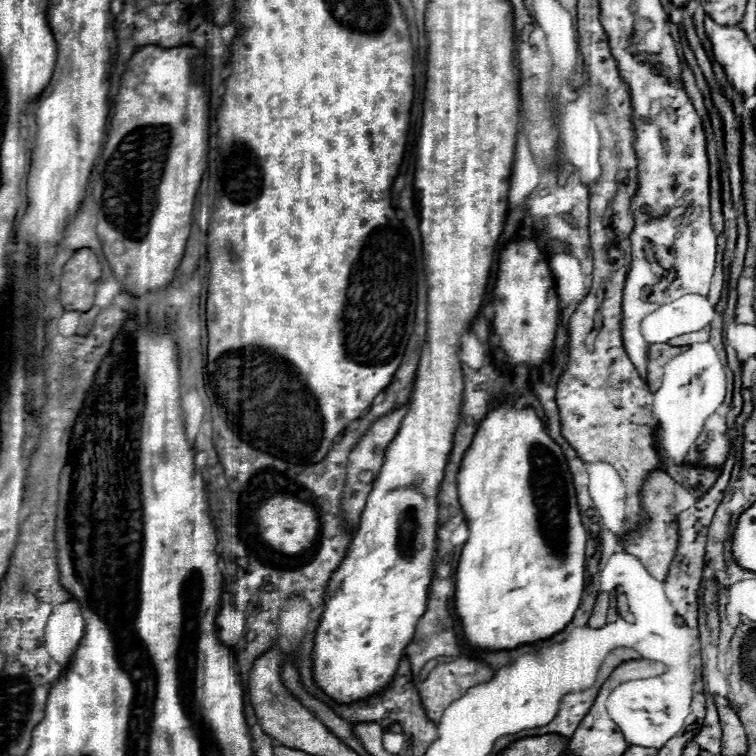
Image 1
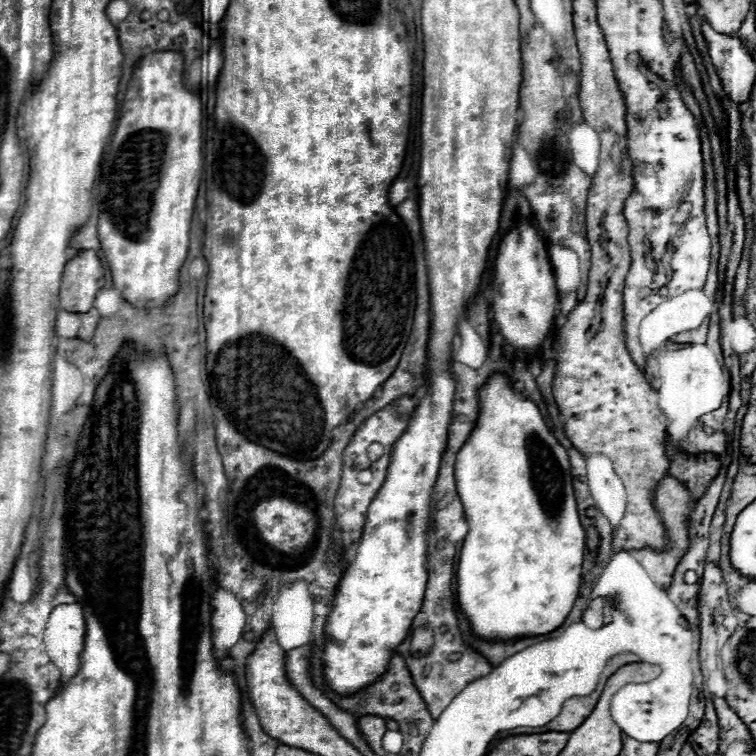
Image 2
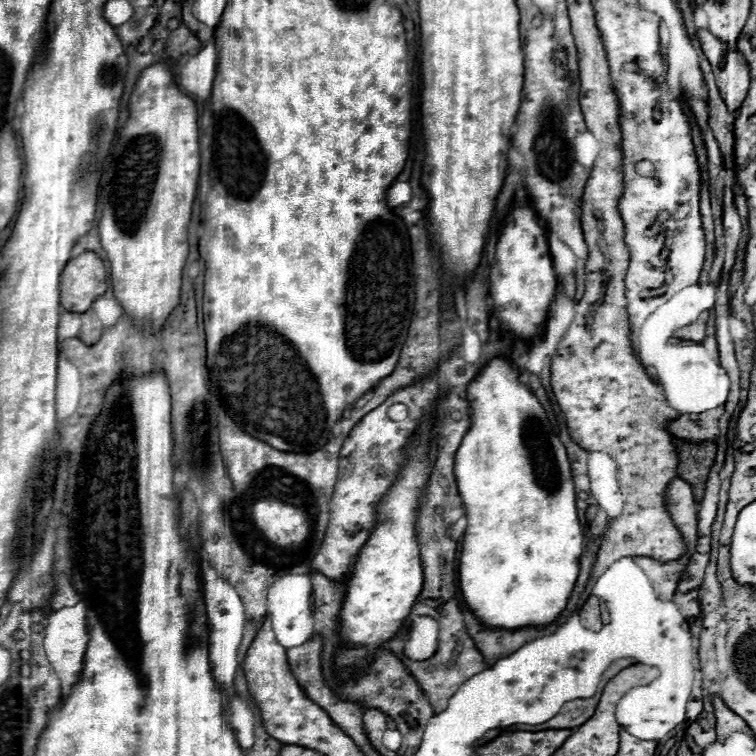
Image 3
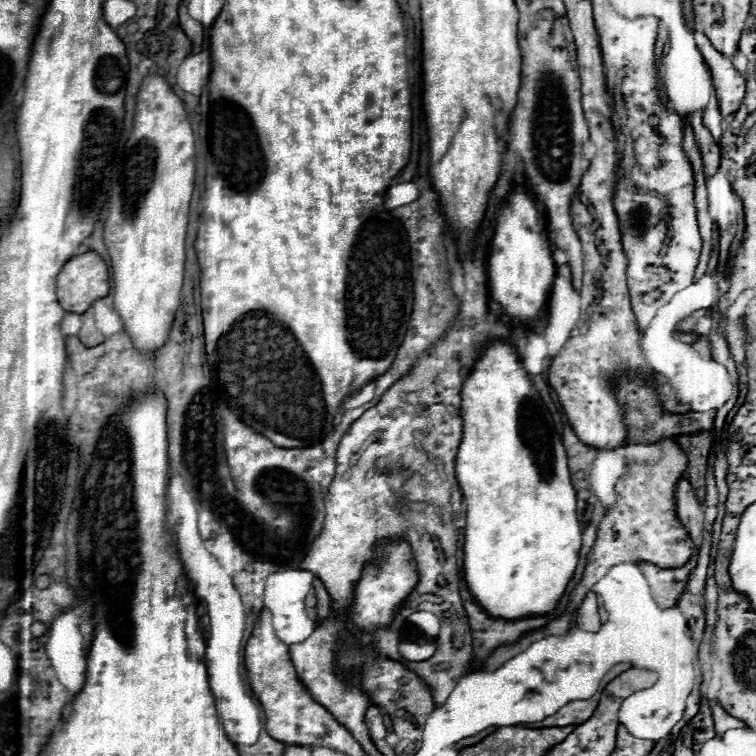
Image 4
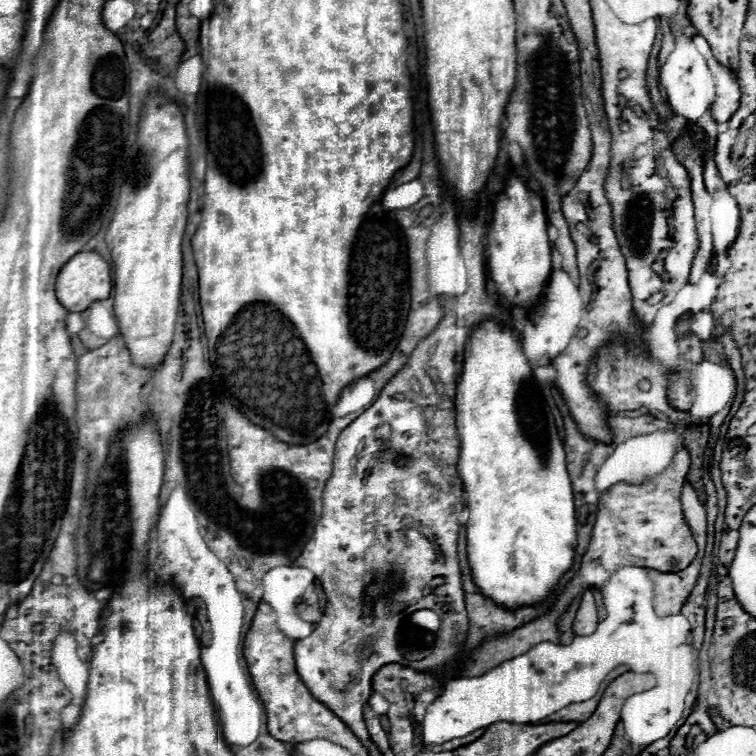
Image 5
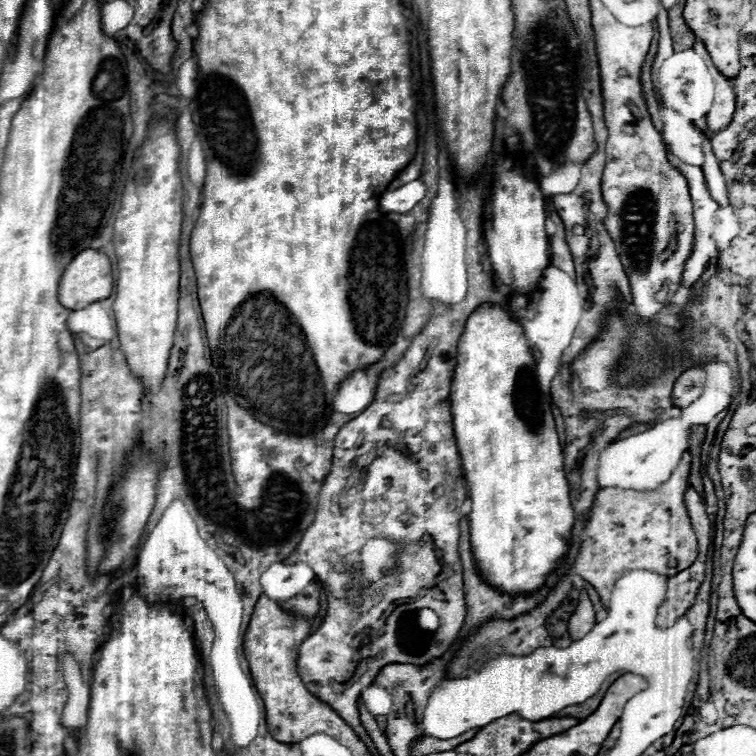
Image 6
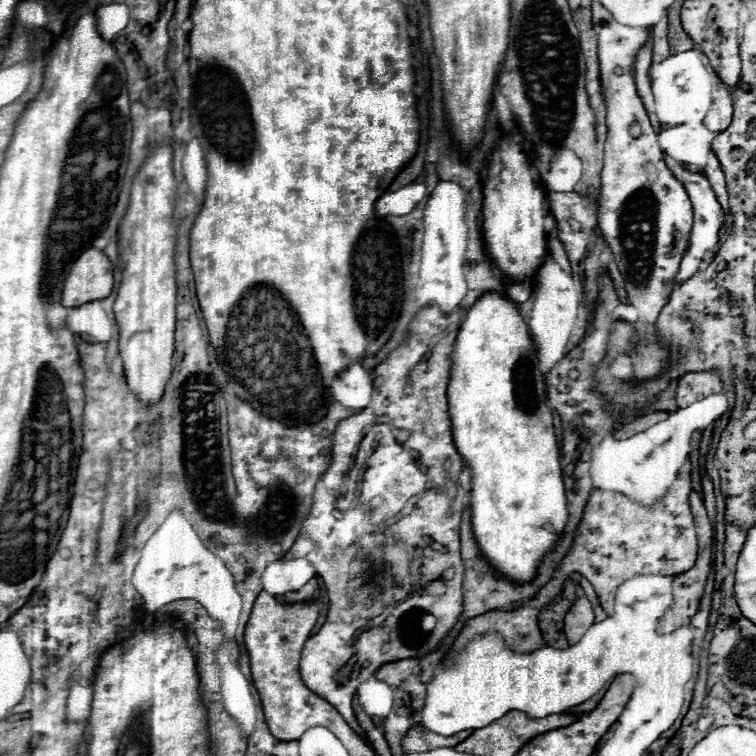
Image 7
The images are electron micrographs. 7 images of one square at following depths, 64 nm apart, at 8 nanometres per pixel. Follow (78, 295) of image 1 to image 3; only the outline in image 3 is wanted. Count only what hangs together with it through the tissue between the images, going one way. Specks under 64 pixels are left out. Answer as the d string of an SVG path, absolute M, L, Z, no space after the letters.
M96 252L70 258L60 276L60 304L68 312L86 312L106 292L106 268Z

